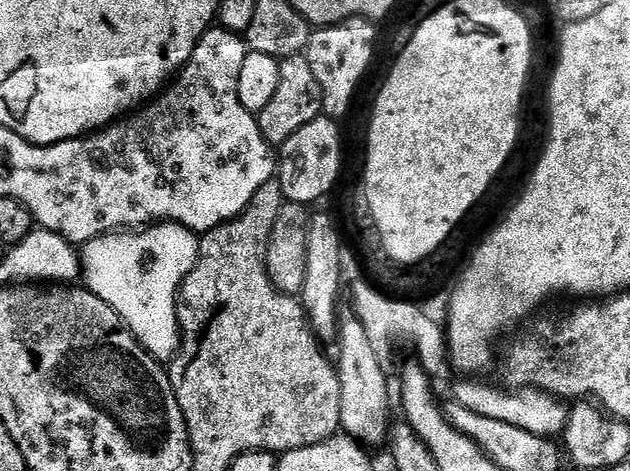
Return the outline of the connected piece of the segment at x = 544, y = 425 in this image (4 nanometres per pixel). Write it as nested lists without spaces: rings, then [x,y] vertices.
[[[461,378],[453,388],[452,399],[458,404],[467,406],[467,410],[475,414],[483,414],[483,418],[495,418],[499,422],[508,422],[519,430],[527,430],[527,434],[557,438],[564,433],[565,423],[569,421],[569,408],[558,397],[550,392],[540,392],[537,388],[523,388],[499,392],[489,384]]]

